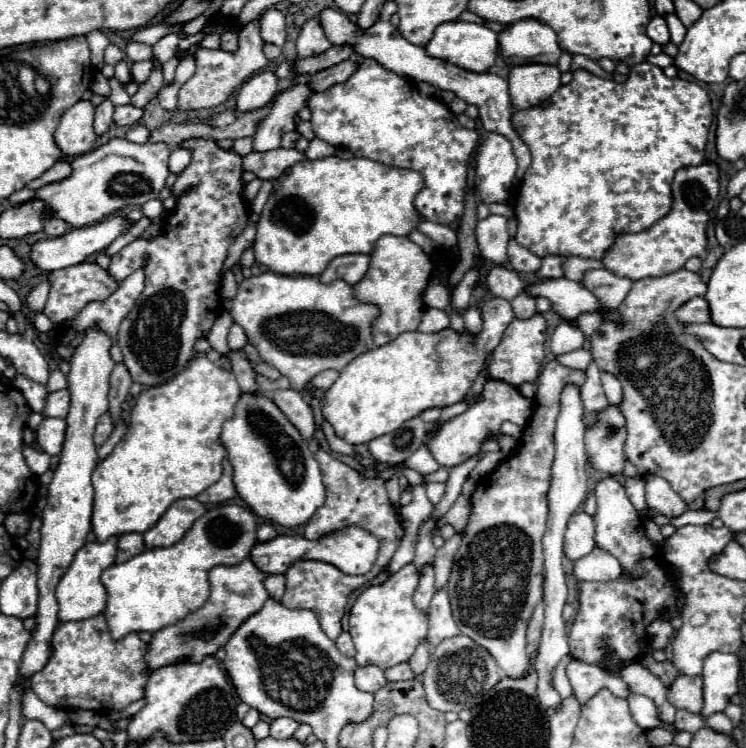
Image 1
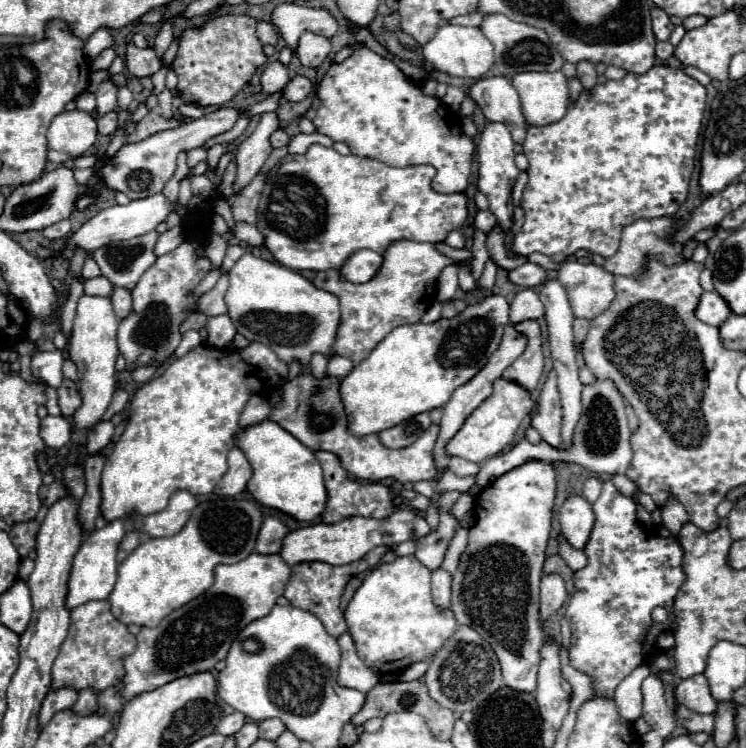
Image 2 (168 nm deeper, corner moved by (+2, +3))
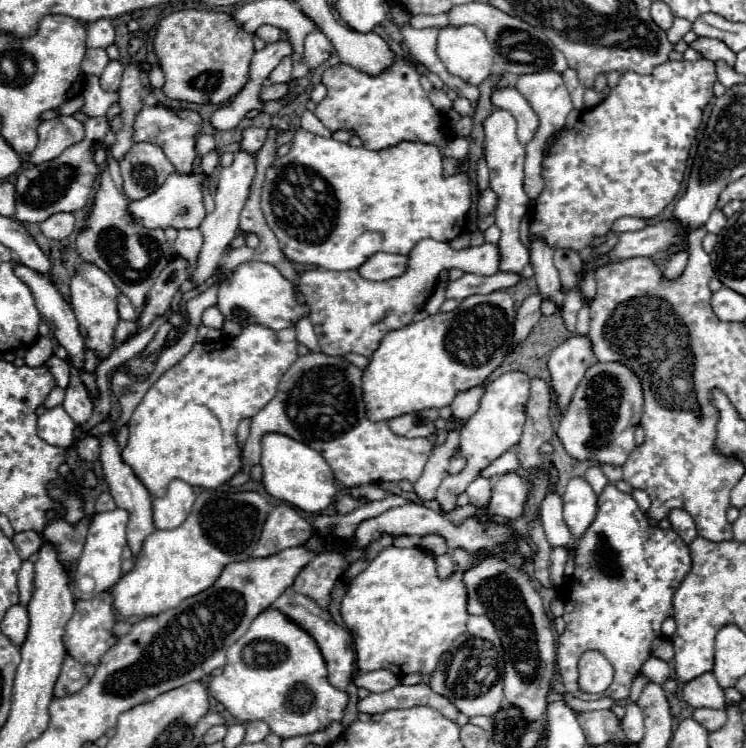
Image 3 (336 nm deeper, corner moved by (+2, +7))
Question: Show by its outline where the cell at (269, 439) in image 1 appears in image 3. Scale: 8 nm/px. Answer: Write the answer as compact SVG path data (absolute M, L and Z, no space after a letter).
M267 434L263 438L263 454L261 454L261 466L263 466L263 486L265 490L285 500L293 506L297 506L303 512L319 514L329 504L335 502L339 492L339 482L335 480L335 474L331 466L325 462L321 452L315 452L303 442L297 442L283 434Z

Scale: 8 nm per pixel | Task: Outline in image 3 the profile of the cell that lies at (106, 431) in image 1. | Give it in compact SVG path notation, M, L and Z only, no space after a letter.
M87 436L77 442L77 454L85 462L95 462L99 458L99 438L97 436Z

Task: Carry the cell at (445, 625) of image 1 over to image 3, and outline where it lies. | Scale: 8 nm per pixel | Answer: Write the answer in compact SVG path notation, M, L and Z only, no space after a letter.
M441 554L435 560L437 560L437 572L439 572L439 576L451 576L453 574L451 554Z

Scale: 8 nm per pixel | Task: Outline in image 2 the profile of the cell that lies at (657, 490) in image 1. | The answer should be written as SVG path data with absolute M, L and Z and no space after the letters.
M669 498L663 506L661 506L661 518L663 518L663 526L667 526L673 534L679 532L679 528L687 522L687 512L683 508L683 504L677 498Z

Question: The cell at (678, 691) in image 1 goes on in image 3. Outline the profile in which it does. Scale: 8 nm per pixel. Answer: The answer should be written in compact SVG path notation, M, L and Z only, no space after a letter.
M711 672L683 686L683 700L693 708L725 708L725 690Z

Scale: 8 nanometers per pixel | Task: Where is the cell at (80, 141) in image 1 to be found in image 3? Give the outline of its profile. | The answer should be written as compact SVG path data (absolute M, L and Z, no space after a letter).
M57 116L37 128L37 148L29 154L29 164L43 164L57 158L71 144L83 140L83 124L73 116Z

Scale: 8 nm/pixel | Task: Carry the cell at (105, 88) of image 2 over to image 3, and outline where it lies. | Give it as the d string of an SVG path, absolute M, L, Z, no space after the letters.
M111 60L107 64L107 68L101 74L101 86L103 90L111 90L115 92L115 88L119 88L119 80L123 76L123 66L117 60Z

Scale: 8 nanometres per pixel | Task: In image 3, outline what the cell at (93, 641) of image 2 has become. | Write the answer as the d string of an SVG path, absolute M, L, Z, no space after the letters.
M101 592L101 596L95 596L91 600L77 600L75 602L75 614L73 618L67 622L65 628L65 648L71 656L75 656L75 660L79 660L81 664L99 664L99 658L111 648L111 644L115 644L115 636L111 634L115 620L113 620L113 612L111 612L111 594L109 592Z

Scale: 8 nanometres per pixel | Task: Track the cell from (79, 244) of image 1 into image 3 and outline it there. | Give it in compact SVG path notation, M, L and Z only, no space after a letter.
M173 172L165 180L165 184L161 188L157 188L151 196L131 202L131 214L145 228L161 228L161 230L165 230L165 228L175 228L175 230L199 228L199 224L207 216L205 206L203 206L203 188L207 184L207 178L209 178L207 174Z

